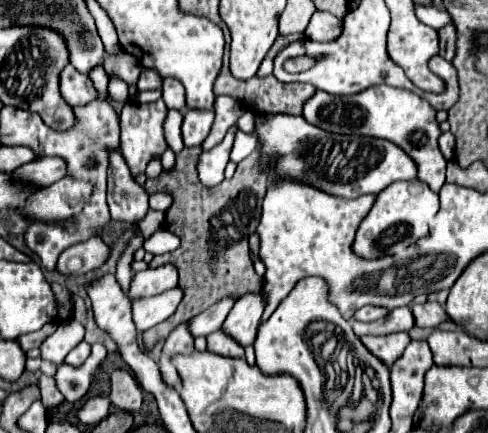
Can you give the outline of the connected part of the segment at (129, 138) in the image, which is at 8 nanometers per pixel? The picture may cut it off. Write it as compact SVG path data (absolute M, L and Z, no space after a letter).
M158 99L156 103L132 103L128 101L122 109L122 117L120 117L120 129L122 129L122 135L120 135L120 149L124 153L124 159L128 161L128 167L132 169L132 175L138 175L138 173L144 173L148 161L156 155L162 155L166 151L166 139L164 139L164 121L166 121L166 115L168 115L168 107L164 105L162 99Z

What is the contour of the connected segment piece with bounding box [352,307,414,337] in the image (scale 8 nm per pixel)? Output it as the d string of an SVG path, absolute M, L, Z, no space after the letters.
M398 307L380 321L372 321L372 323L354 321L352 327L358 337L360 335L390 335L398 331L410 331L414 327L414 317L412 317L410 307Z

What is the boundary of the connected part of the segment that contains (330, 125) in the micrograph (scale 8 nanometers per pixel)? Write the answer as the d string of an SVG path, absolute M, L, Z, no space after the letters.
M374 85L352 97L336 97L318 91L304 105L304 117L308 123L342 135L364 135L380 137L402 147L418 165L418 179L428 183L434 193L438 193L446 181L446 159L438 149L440 125L436 121L436 111L428 101L412 91L396 89L390 85Z

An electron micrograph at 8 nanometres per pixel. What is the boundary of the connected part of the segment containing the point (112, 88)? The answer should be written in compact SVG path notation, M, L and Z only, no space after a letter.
M112 77L112 79L110 79L110 85L108 85L108 95L110 95L114 101L128 101L128 85L124 85L122 79Z

